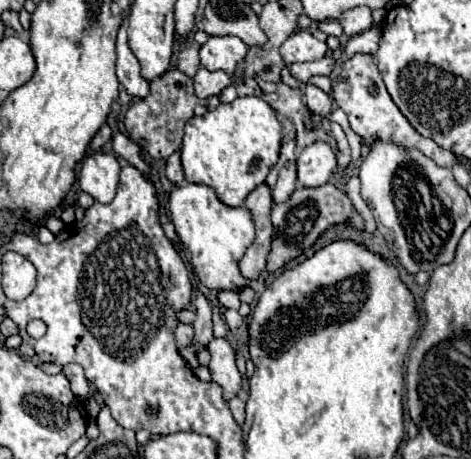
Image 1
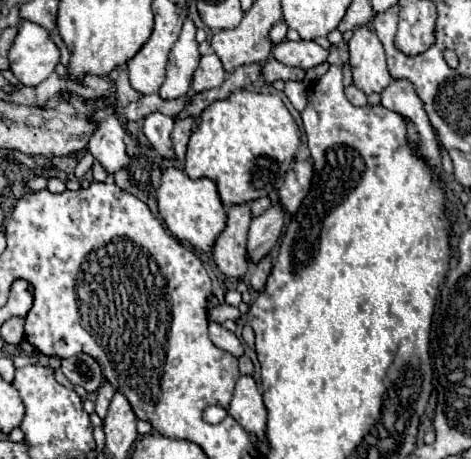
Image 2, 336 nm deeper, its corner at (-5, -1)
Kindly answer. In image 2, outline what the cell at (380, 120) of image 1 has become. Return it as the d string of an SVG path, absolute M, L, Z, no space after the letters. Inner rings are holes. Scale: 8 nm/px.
M366 25L356 27L352 39L348 41L348 53L354 85L366 95L382 93L382 89L390 83L390 73L376 33Z

